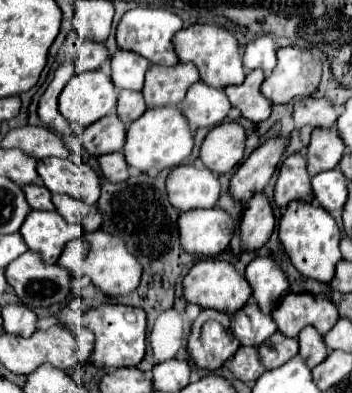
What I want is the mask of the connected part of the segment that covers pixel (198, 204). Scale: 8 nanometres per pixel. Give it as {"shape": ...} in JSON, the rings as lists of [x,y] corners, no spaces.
{"shape":[[[179,165],[167,175],[167,197],[179,211],[209,209],[217,203],[219,195],[219,179],[205,167]]]}

